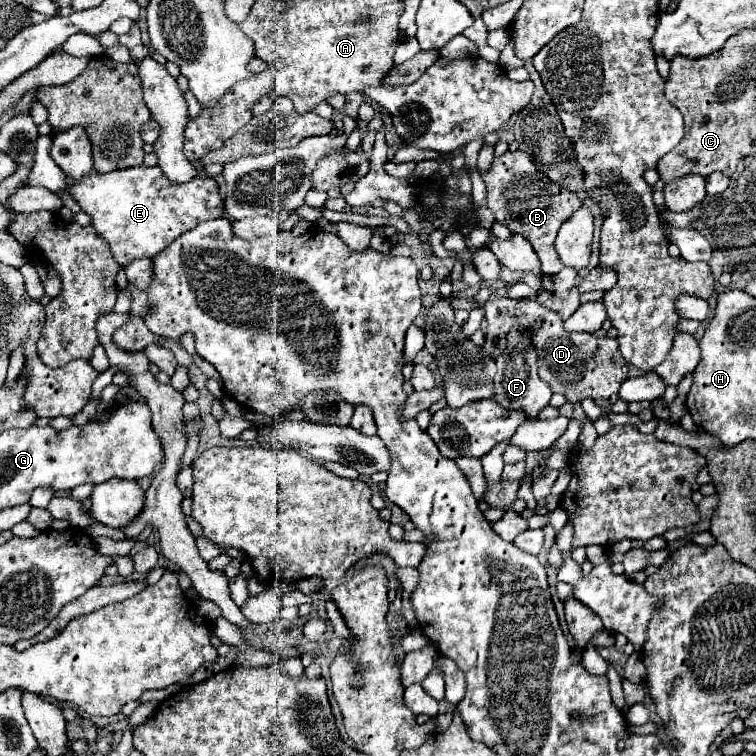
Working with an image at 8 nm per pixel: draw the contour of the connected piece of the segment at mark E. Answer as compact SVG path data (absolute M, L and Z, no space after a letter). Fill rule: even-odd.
M145 164L107 174L91 170L77 182L67 176L67 192L91 216L97 236L109 244L111 256L121 266L127 266L135 258L153 258L203 220L223 216L223 200L213 178L195 176L185 184L173 184L157 166Z

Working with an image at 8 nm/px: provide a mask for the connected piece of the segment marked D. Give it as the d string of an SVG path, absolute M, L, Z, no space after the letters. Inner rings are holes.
M489 296L485 302L485 318L489 322L489 332L483 344L487 356L497 358L505 350L507 334L511 328L519 326L519 330L533 330L533 346L539 354L539 376L549 384L553 392L567 394L573 392L573 398L603 398L607 402L615 402L619 396L621 384L627 380L627 362L619 356L619 344L615 338L599 338L583 332L567 332L563 328L563 320L557 312L541 306L535 300L511 300L507 296Z

